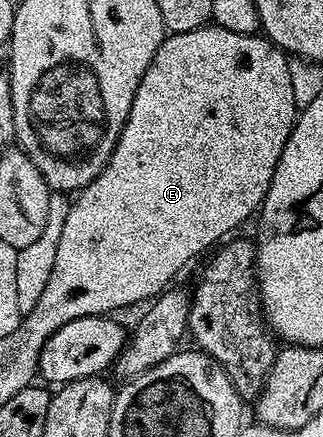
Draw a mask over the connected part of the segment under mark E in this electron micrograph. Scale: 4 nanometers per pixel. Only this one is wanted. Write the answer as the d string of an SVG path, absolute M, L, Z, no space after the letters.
M205 25L193 31L177 31L164 38L158 53L154 53L154 61L150 61L150 69L146 69L138 85L138 93L134 93L126 125L114 145L110 161L104 166L102 173L98 173L98 177L94 177L94 181L90 181L90 185L75 196L74 202L69 206L66 225L62 225L62 237L58 237L58 253L54 253L54 269L50 269L50 281L46 281L46 289L42 289L38 305L34 305L34 309L27 312L20 323L36 339L36 345L46 345L53 333L75 319L91 315L111 316L113 313L120 313L116 311L123 307L132 307L143 299L155 300L191 259L198 258L207 247L215 248L218 239L231 236L235 232L232 230L239 223L246 222L251 215L253 218L259 212L298 114L294 89L290 85L288 61L289 56L260 33L243 35L230 33L230 29L215 25Z

